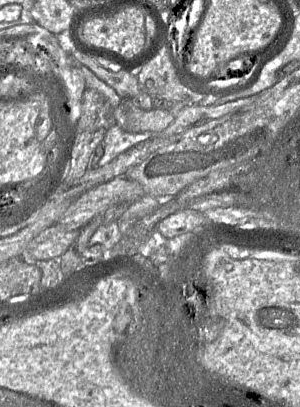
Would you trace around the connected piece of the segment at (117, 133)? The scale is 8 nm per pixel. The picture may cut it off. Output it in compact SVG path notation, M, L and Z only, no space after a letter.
M114 124L106 130L103 139L104 154L98 162L98 167L103 167L119 154L151 137L157 137L158 134L159 132L151 131L130 133L124 131L118 124Z

